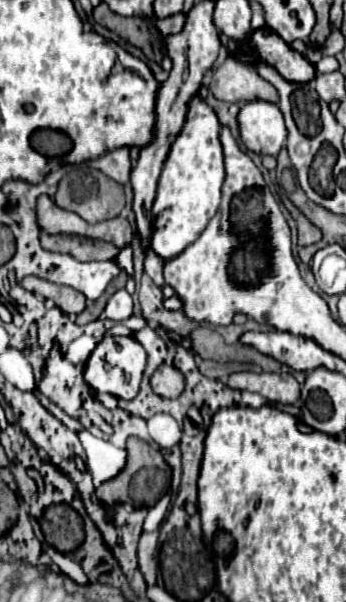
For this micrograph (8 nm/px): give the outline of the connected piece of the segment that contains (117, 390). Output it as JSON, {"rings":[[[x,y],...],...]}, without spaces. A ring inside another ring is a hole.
{"rings":[[[107,336],[103,338],[97,348],[91,352],[85,364],[85,380],[97,392],[107,392],[117,398],[131,400],[139,392],[139,382],[143,378],[143,370],[147,364],[147,352],[133,336]]]}

